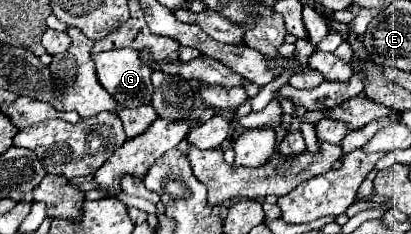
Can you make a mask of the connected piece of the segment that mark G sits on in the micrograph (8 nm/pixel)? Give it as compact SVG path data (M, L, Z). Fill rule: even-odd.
M137 50L99 52L91 58L101 86L105 86L119 106L137 108L141 104L151 104L151 66L139 58Z

